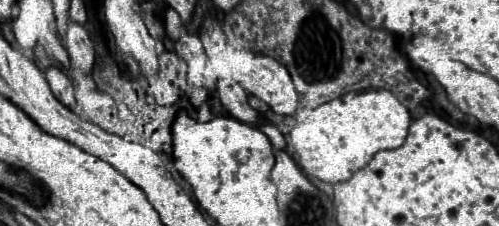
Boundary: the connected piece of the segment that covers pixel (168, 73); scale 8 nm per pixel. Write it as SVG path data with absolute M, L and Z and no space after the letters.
M163 52L159 62L159 78L149 86L149 94L159 106L173 106L187 92L187 64L175 52Z

